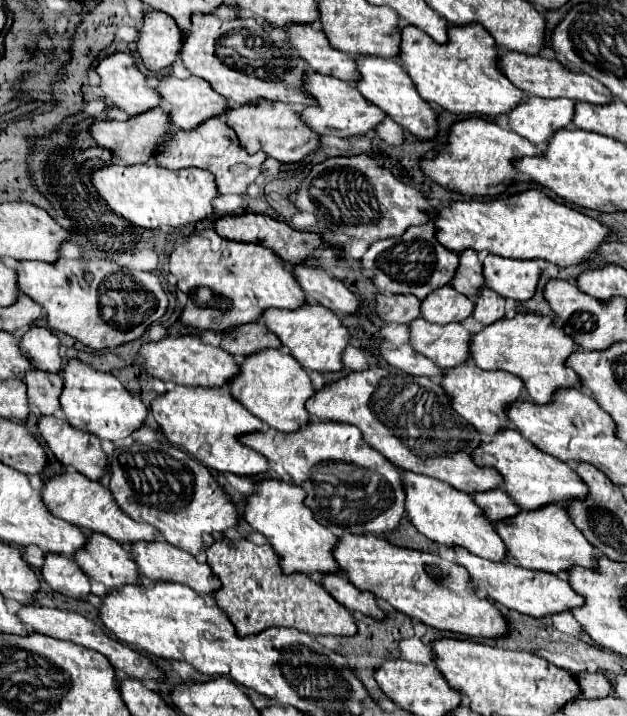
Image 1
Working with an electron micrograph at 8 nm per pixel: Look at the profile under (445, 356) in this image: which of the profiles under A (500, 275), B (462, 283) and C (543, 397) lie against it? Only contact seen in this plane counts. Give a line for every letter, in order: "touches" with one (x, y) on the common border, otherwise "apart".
A: apart
B: apart
C: touches (469, 347)

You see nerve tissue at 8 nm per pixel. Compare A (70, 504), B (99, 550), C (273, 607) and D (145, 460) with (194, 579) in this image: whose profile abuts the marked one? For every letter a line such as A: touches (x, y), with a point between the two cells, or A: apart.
A: touches (143, 541)
B: touches (136, 563)
C: touches (216, 574)
D: touches (180, 548)

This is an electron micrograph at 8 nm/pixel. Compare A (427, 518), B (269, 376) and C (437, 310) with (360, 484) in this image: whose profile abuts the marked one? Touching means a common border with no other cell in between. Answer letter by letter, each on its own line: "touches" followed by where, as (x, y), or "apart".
A: touches (404, 490)
B: touches (291, 432)
C: apart

